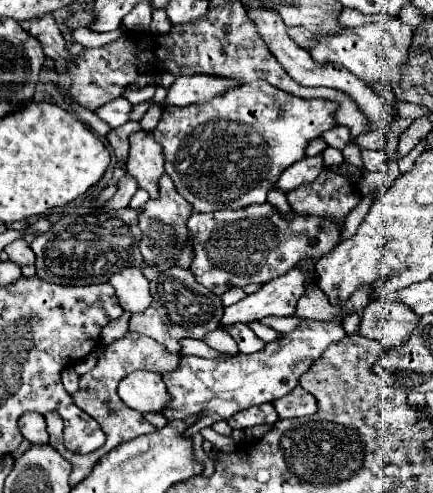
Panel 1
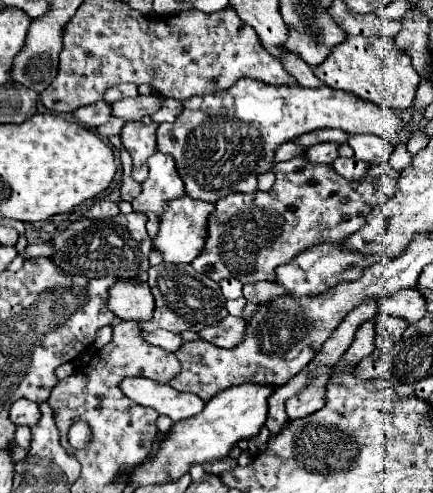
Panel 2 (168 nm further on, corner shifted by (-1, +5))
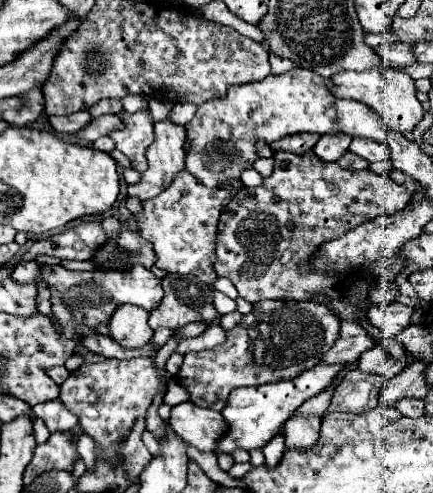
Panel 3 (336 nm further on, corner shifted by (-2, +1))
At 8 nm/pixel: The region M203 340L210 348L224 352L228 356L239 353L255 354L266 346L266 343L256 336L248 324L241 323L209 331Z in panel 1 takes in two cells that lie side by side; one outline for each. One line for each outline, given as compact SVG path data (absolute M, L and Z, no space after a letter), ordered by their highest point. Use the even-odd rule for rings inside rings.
M237 323L236 325L225 327L225 331L238 343L239 353L255 354L264 349L266 343L256 336L248 324Z
M225 327L209 331L203 338L204 342L216 351L224 352L228 356L239 354L238 343L225 331Z

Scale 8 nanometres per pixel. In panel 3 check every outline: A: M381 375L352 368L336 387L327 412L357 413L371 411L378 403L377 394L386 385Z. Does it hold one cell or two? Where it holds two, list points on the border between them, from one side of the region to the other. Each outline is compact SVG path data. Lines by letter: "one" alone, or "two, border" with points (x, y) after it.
A: one

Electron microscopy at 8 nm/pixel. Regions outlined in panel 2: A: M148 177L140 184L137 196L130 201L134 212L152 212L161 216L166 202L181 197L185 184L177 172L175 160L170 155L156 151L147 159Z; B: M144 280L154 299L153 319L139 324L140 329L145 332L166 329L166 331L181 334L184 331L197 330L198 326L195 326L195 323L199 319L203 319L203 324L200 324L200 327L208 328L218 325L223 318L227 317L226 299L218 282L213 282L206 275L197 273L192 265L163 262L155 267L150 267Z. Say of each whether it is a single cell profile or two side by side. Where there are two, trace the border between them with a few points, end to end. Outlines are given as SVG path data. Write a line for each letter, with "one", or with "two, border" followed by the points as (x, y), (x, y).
A: one
B: one

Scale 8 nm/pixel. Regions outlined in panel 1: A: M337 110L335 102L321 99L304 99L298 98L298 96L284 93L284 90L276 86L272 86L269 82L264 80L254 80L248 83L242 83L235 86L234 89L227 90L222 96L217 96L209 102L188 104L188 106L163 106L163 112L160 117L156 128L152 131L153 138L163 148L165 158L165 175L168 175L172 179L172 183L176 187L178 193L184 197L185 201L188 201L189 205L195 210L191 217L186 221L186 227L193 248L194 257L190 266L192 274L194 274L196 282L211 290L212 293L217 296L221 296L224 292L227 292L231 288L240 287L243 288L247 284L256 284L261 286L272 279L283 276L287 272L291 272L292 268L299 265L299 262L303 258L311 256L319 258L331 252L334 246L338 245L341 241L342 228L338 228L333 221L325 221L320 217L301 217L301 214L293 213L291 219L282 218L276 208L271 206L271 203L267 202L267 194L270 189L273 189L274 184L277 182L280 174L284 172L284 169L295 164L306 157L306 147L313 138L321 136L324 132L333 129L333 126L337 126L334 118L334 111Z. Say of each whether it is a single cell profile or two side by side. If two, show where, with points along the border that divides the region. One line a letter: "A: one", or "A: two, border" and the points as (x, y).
A: two, border (266, 202), (248, 205), (240, 209), (226, 208), (210, 212), (195, 212)

